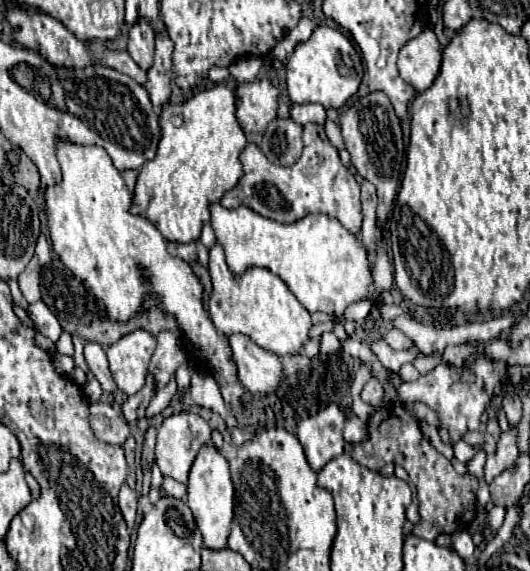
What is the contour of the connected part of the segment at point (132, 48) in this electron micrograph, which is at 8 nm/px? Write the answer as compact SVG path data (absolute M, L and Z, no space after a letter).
M139 18L133 26L129 26L127 52L143 70L147 70L153 64L153 48L155 48L153 24L149 20Z

